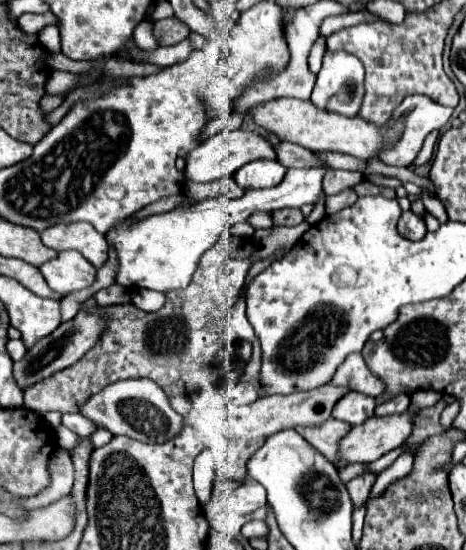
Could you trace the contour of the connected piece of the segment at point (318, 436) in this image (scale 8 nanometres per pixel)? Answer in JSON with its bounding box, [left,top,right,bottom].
[296,420,350,464]

